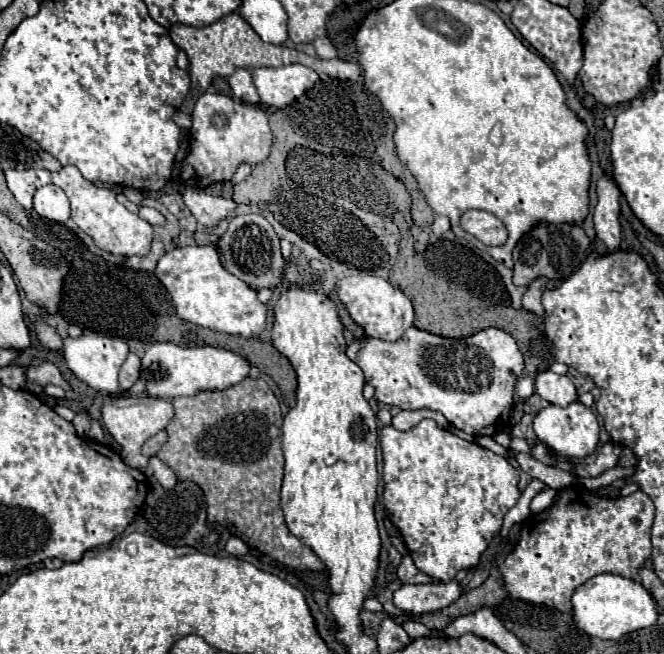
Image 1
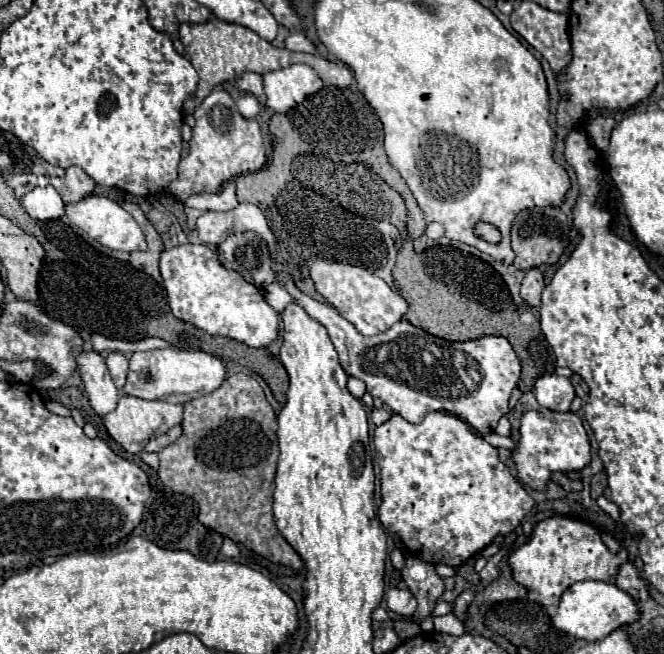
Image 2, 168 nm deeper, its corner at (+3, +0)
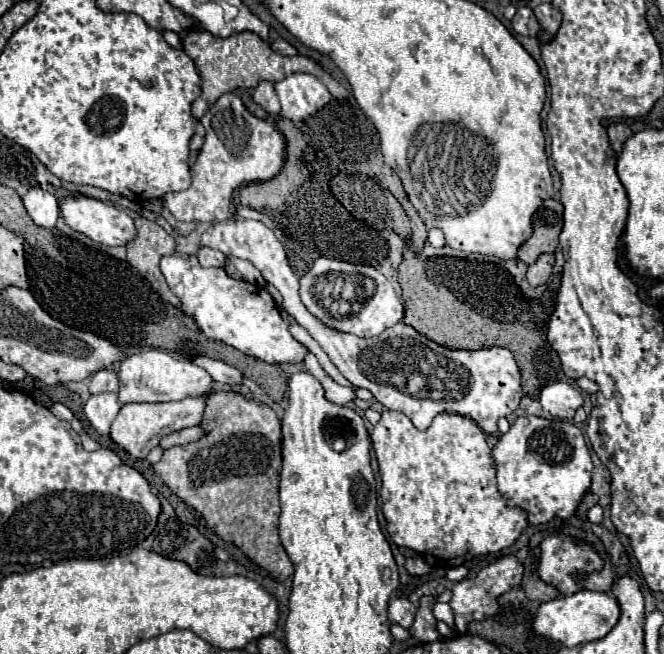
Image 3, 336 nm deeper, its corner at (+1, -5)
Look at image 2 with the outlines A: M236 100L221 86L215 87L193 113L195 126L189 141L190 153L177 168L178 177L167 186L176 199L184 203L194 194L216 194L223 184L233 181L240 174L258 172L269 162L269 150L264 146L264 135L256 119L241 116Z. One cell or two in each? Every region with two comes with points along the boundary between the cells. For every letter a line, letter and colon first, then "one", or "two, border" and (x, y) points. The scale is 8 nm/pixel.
A: one

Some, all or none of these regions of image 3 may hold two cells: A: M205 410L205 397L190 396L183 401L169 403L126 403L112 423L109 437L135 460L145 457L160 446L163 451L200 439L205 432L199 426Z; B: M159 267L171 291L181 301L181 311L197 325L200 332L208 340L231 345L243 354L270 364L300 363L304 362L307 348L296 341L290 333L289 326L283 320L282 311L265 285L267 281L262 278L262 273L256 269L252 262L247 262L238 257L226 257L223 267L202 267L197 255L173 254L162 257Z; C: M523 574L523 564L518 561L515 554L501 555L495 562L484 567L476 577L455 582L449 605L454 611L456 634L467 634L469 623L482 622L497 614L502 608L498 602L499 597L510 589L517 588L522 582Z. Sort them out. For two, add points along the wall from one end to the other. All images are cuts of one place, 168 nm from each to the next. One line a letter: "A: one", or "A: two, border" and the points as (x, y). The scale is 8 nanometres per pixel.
A: two, border (198, 425), (170, 432), (159, 441), (159, 445)
B: two, border (223, 267), (225, 272), (234, 278), (246, 280), (264, 287)
C: one

